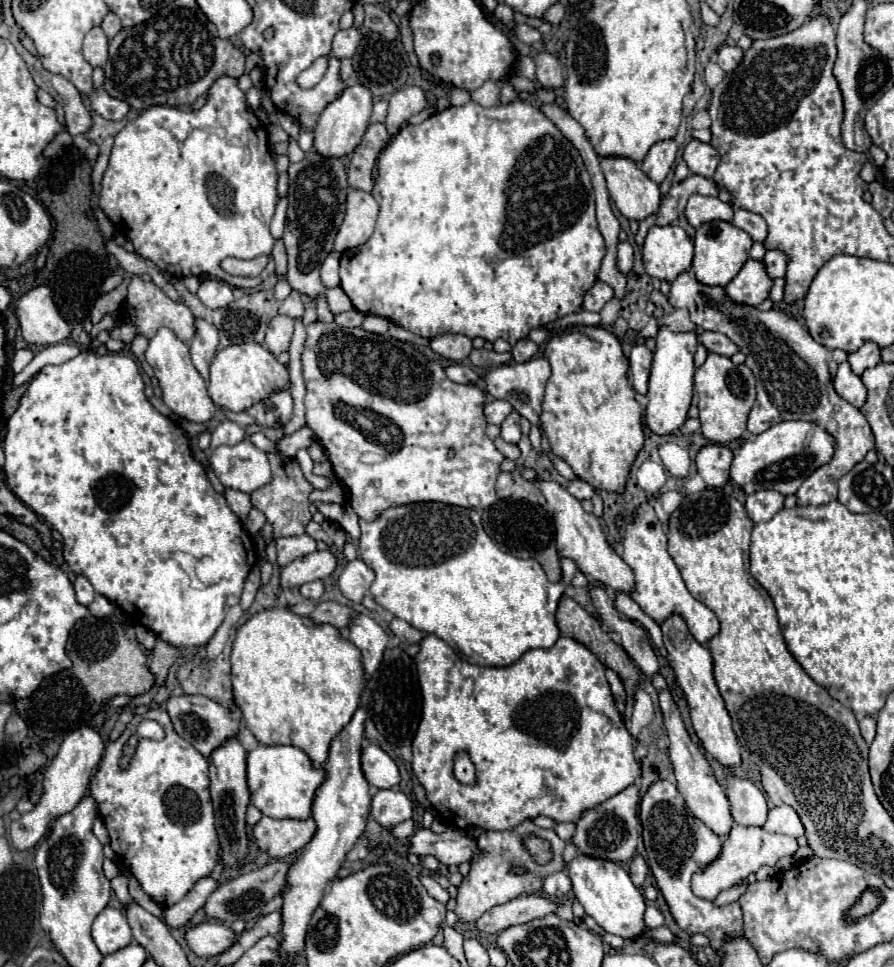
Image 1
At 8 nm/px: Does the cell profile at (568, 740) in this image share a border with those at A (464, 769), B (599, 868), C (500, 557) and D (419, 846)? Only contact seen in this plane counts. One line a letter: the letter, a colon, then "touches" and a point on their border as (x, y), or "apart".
A: touches (471, 763)
B: apart
C: touches (484, 665)
D: touches (458, 828)

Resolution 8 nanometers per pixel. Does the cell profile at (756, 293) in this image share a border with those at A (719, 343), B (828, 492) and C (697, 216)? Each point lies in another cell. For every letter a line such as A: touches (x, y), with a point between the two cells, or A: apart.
A: apart
B: touches (737, 301)
C: apart

